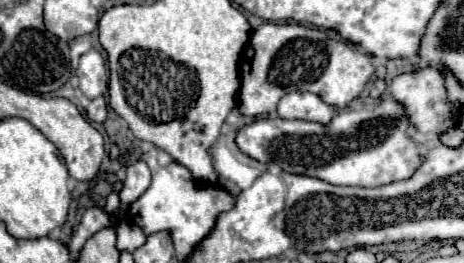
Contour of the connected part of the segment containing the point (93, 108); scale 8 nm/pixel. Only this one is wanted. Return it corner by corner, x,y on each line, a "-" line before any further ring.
97,97
87,107
87,117
95,123
103,123
107,119
107,103
103,97

